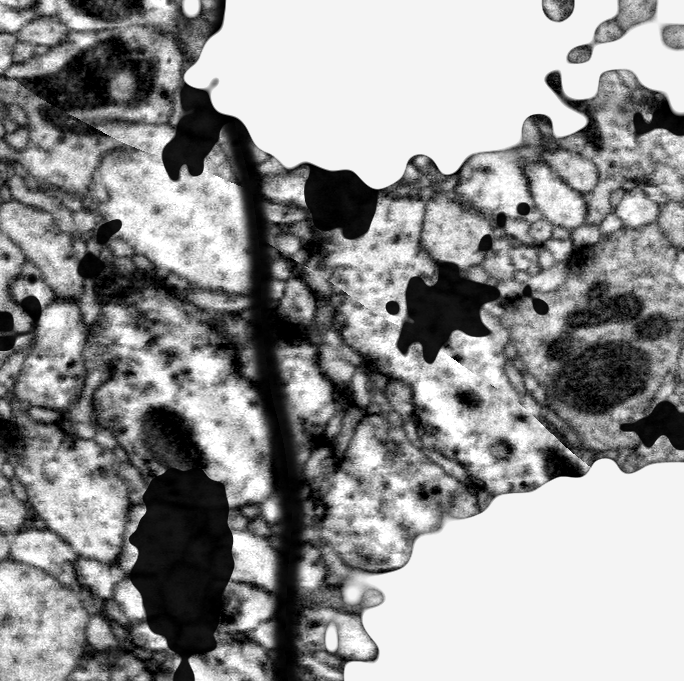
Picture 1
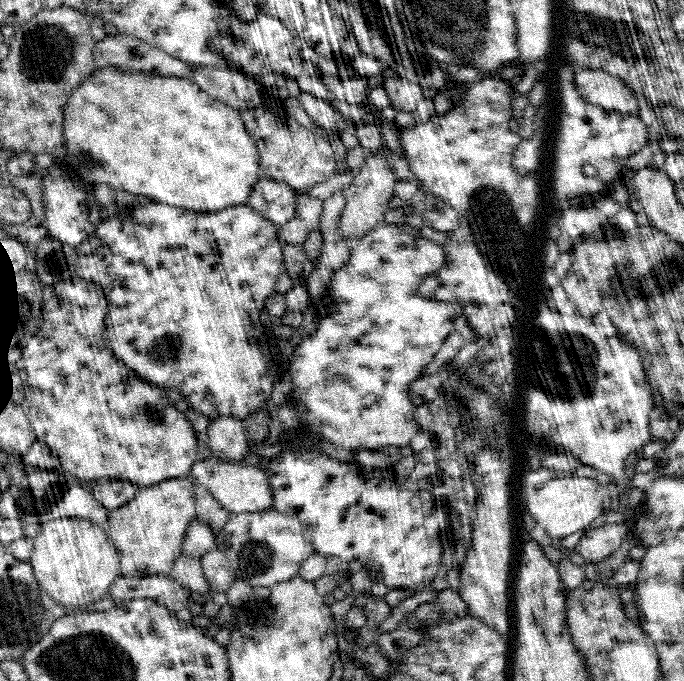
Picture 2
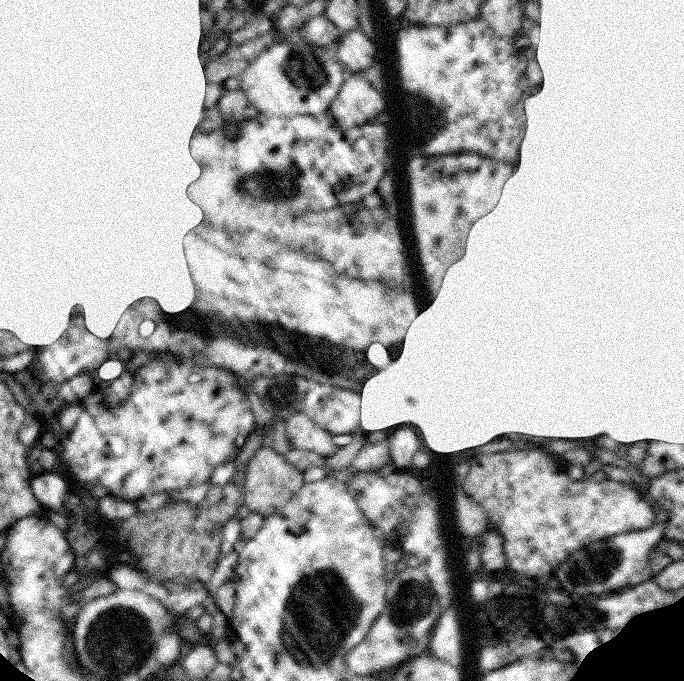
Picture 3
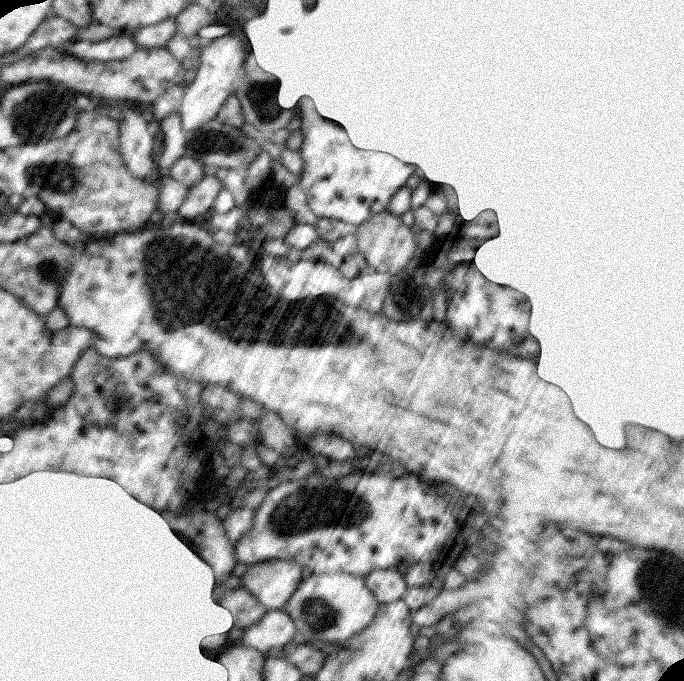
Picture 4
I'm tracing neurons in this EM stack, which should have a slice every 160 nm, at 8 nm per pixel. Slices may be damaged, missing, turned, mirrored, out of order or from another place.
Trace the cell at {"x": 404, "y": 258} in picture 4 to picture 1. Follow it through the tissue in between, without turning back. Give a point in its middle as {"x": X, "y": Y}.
{"x": 456, "y": 240}

